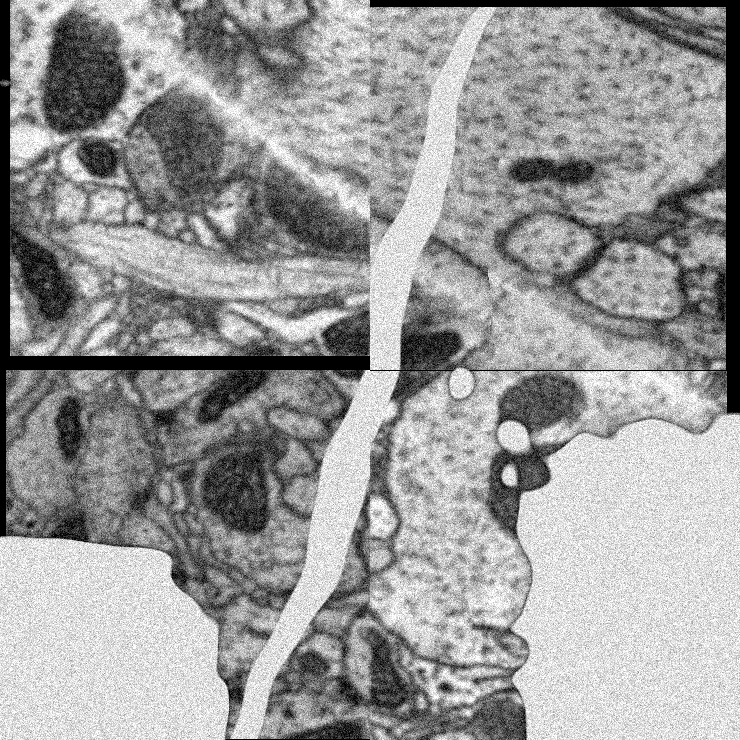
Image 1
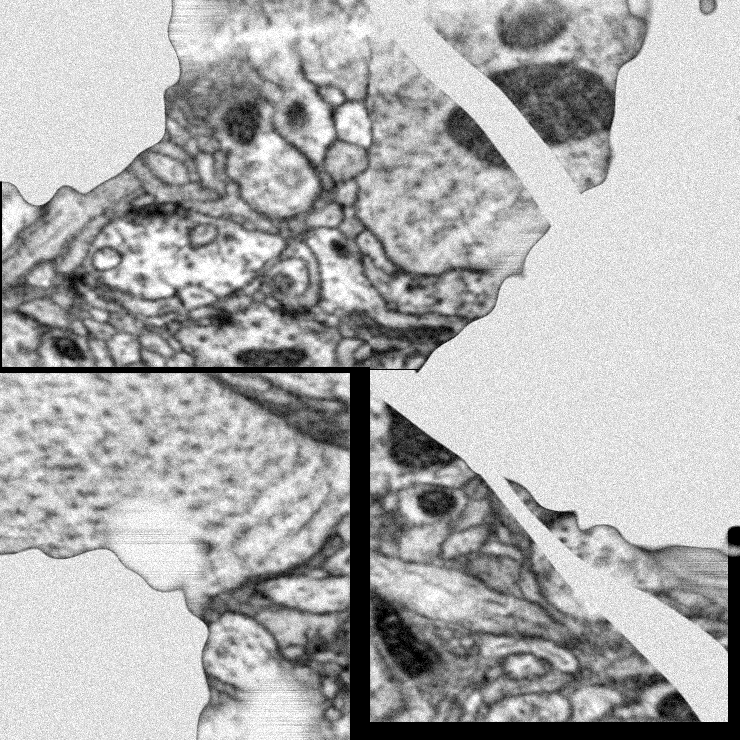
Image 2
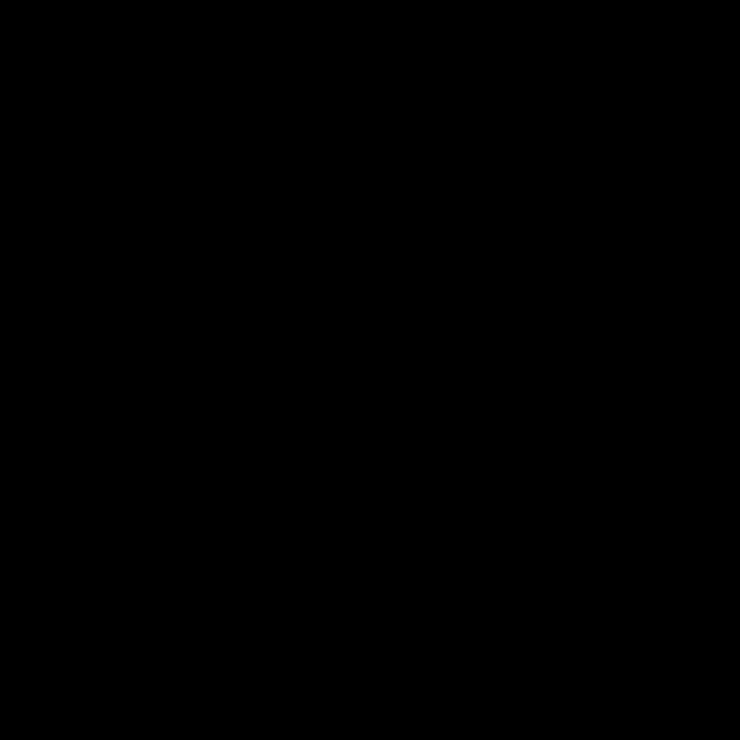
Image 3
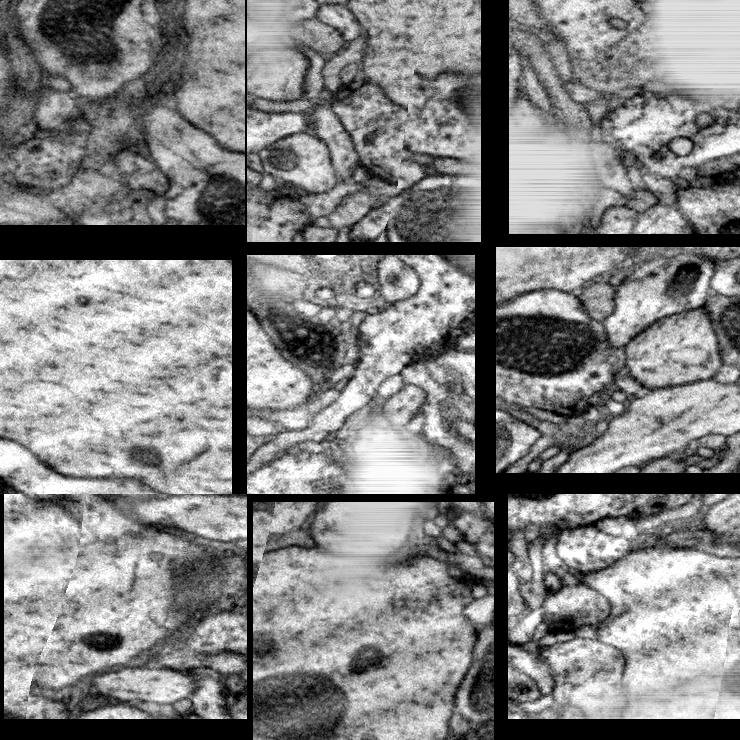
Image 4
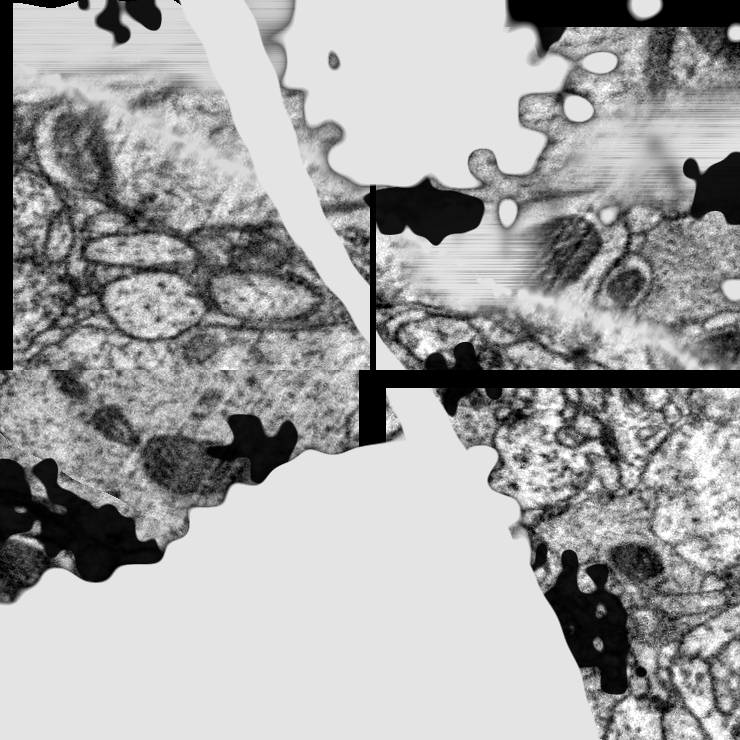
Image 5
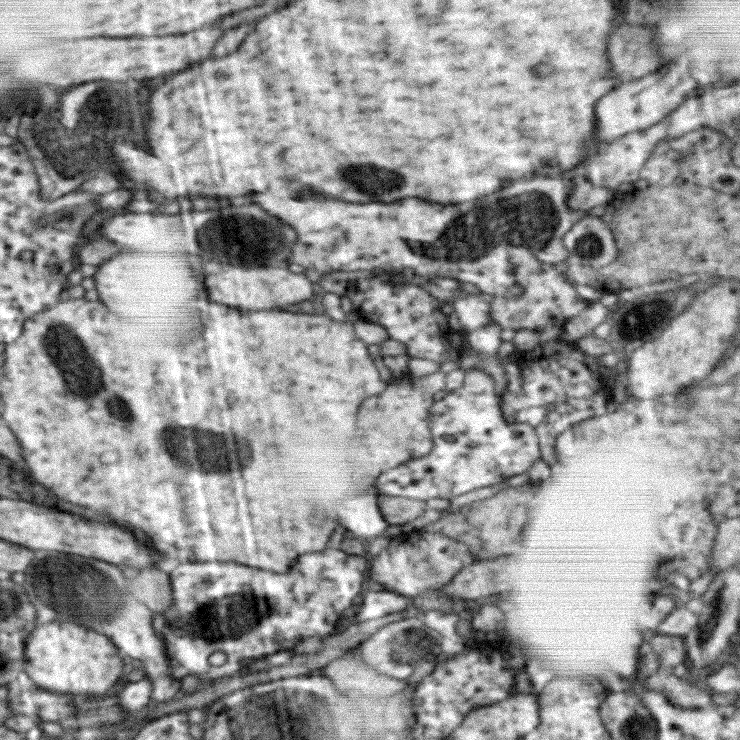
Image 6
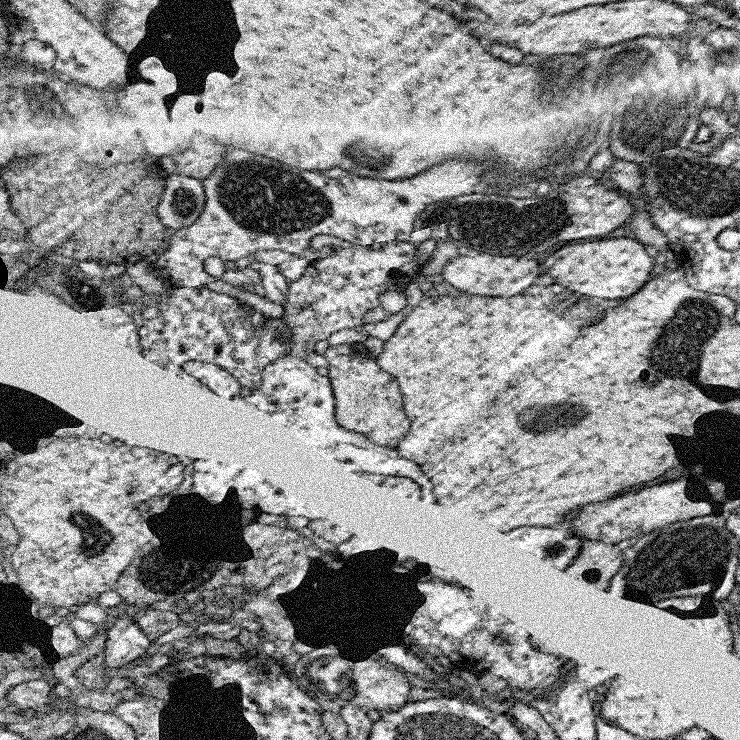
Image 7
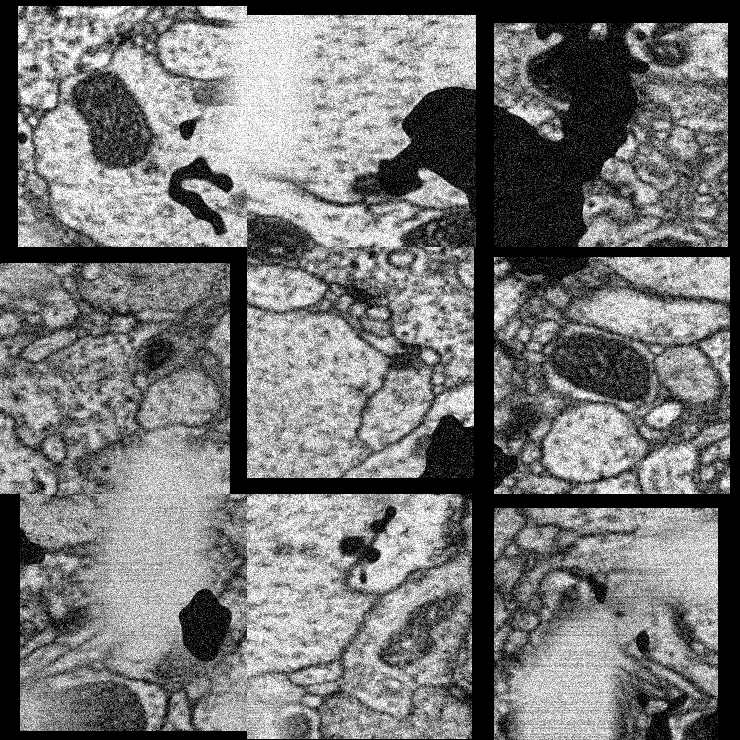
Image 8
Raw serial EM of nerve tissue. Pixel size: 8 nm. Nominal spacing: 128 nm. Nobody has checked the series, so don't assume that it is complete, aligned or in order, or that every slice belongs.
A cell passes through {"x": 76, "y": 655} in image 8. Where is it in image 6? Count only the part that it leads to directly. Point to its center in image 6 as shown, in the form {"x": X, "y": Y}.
{"x": 376, "y": 605}

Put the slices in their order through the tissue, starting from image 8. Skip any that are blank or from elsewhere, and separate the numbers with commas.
8, 7, 6, 5, 4, 2, 1

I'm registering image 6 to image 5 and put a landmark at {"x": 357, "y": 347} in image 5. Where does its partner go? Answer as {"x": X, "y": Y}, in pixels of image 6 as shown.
{"x": 331, "y": 329}

